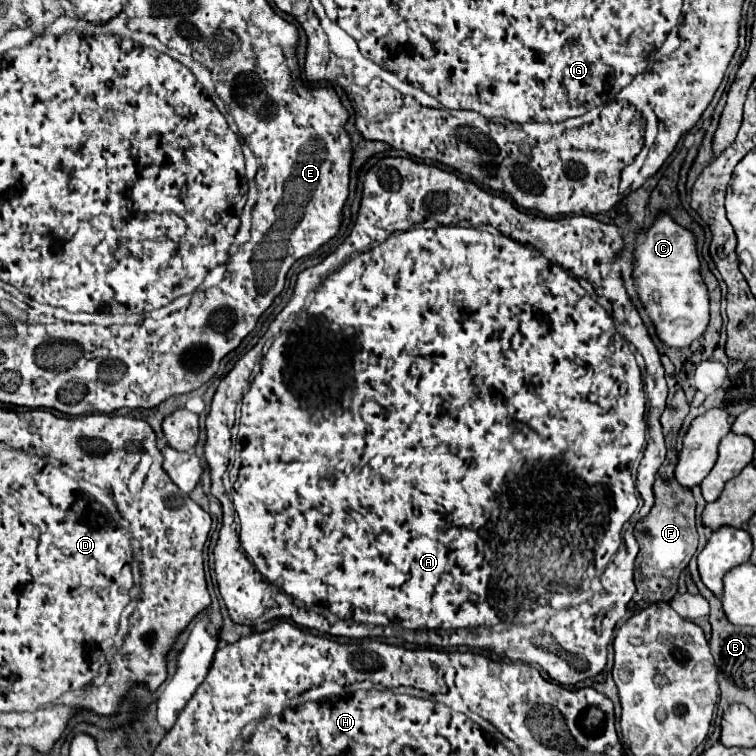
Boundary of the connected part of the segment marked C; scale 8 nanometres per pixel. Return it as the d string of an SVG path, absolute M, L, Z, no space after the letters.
M661 214L637 240L639 242L633 252L633 278L639 286L639 298L655 324L657 336L673 348L689 346L709 324L709 296L699 274L695 238L689 230L673 222L671 216Z

